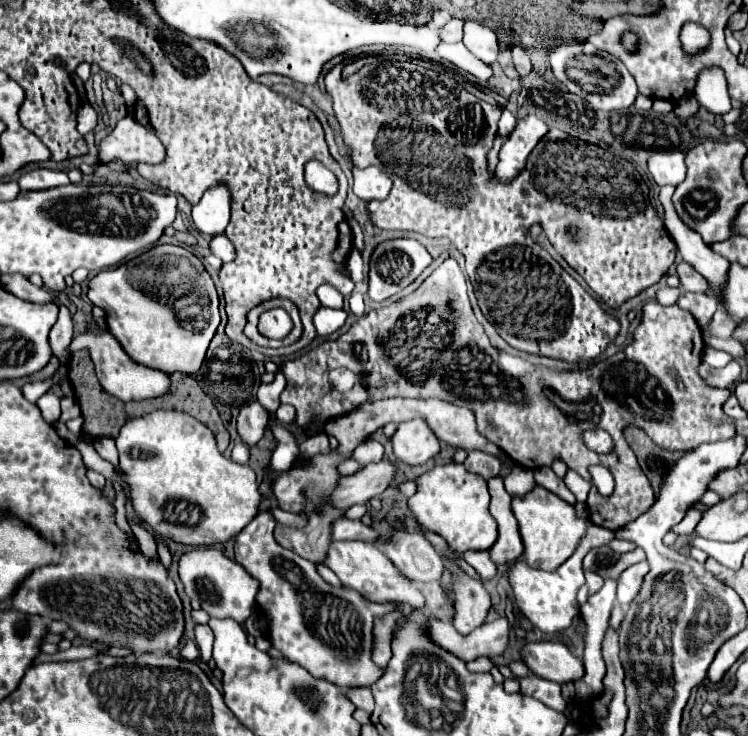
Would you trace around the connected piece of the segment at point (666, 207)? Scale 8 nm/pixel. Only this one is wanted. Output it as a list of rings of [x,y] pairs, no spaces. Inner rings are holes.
[[[665,185],[659,191],[659,201],[663,205],[663,223],[665,229],[669,231],[671,239],[677,245],[677,251],[681,253],[681,257],[685,261],[689,261],[707,281],[711,287],[715,287],[715,291],[719,293],[719,289],[725,283],[725,275],[729,269],[729,261],[721,255],[717,255],[709,245],[705,245],[705,241],[701,239],[701,235],[697,235],[697,231],[689,229],[681,217],[675,213],[671,195],[673,195],[675,187],[673,185]]]

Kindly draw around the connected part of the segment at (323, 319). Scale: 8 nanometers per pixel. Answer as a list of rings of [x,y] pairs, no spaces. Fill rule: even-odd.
[[[321,307],[315,313],[315,317],[313,317],[317,335],[327,337],[327,335],[335,333],[345,323],[345,317],[347,317],[347,313],[343,309],[327,309],[327,307]]]

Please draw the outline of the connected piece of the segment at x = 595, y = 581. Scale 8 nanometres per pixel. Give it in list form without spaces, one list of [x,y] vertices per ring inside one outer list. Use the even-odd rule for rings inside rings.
[[[587,571],[587,573],[585,573],[585,583],[583,583],[583,587],[579,589],[579,593],[577,593],[577,601],[579,601],[579,603],[585,603],[587,597],[593,595],[593,593],[597,593],[601,587],[603,587],[603,579],[601,579],[597,573]]]

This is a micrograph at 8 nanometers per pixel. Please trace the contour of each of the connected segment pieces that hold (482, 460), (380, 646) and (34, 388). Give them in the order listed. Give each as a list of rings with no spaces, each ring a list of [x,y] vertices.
[[[467,449],[467,459],[465,459],[465,469],[477,475],[483,475],[483,479],[491,479],[493,475],[499,475],[501,463],[497,457],[477,451],[477,449]]]
[[[389,615],[383,621],[375,623],[375,649],[373,649],[373,661],[379,667],[387,667],[391,659],[391,629],[397,615]]]
[[[53,377],[53,381],[33,381],[33,383],[27,383],[27,385],[23,385],[21,391],[23,391],[25,399],[29,399],[31,403],[35,403],[43,393],[49,391],[51,383],[57,383],[57,377]]]

